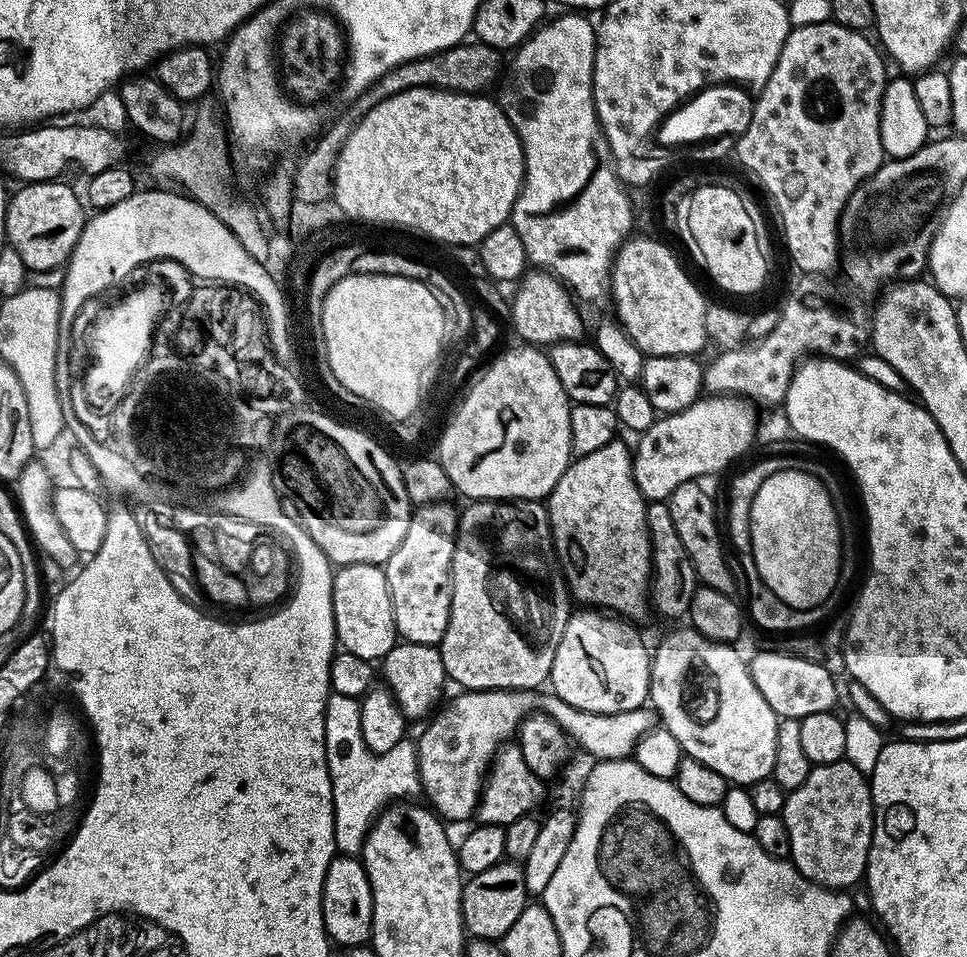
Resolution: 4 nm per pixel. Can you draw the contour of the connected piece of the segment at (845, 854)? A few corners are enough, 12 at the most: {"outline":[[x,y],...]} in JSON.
{"outline":[[849,760],[788,793],[790,863],[823,888],[861,883],[872,785]]}

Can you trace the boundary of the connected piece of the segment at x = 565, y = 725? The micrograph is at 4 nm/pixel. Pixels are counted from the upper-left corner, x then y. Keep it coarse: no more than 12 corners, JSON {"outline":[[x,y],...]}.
{"outline":[[464,690],[416,744],[423,799],[479,809],[497,752],[537,709],[597,761],[631,757],[648,706],[598,714],[536,690]]}

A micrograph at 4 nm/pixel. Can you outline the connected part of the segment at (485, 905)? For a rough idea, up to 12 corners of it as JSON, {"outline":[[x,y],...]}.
{"outline":[[501,862],[462,884],[464,931],[499,941],[530,897],[524,869]]}

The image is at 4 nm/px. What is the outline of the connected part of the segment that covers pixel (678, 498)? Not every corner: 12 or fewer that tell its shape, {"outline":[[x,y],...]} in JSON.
{"outline":[[695,480],[666,503],[705,588],[737,591],[716,504]]}

